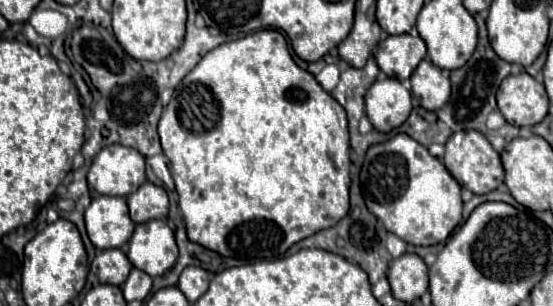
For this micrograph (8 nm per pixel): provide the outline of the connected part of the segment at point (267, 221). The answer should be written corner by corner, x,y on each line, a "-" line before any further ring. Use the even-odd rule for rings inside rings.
258,30
254,34
248,34
244,38
220,44
218,48
210,50
198,66
186,74
186,78
176,88
170,106
164,108
162,118
158,122
158,134
162,142
162,150
166,158
170,160
170,172
176,184
178,192
178,204
184,216
188,238
212,252
218,252
226,258
238,258
244,262
260,262
260,260
276,260
280,258
292,244
314,236
316,232
330,228
332,218
334,224
344,218
350,210
350,143
348,120
344,108
322,90
322,86
316,82
316,78
302,70
290,56
286,38
278,30

